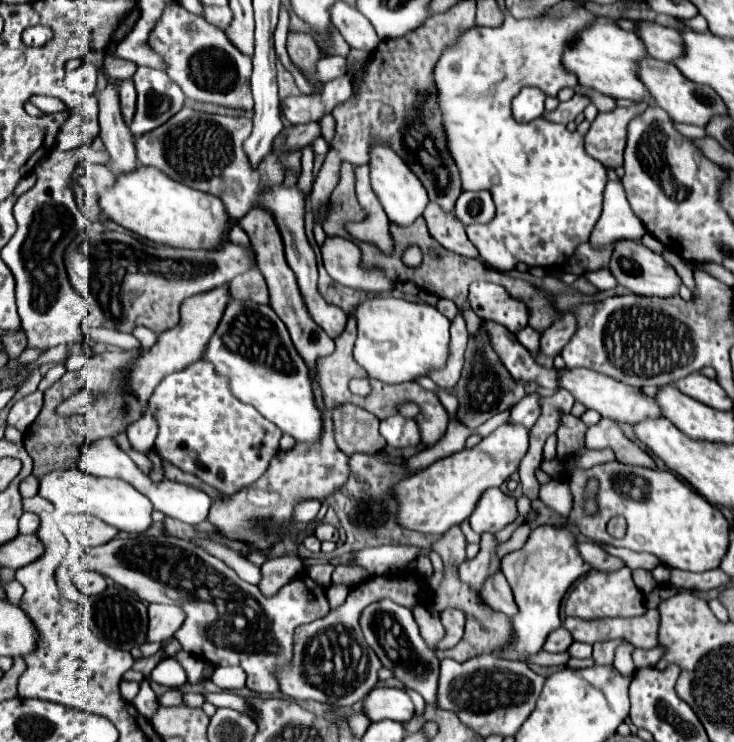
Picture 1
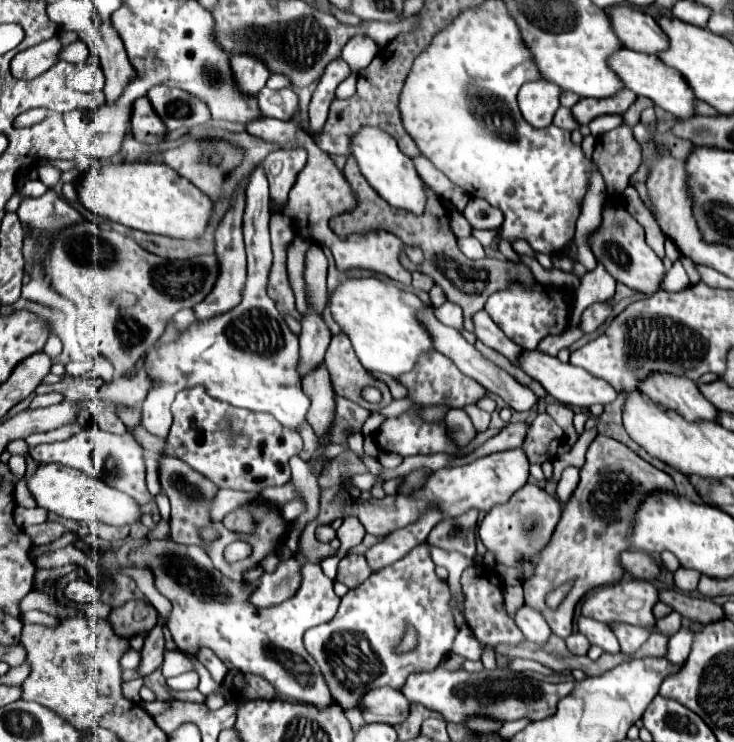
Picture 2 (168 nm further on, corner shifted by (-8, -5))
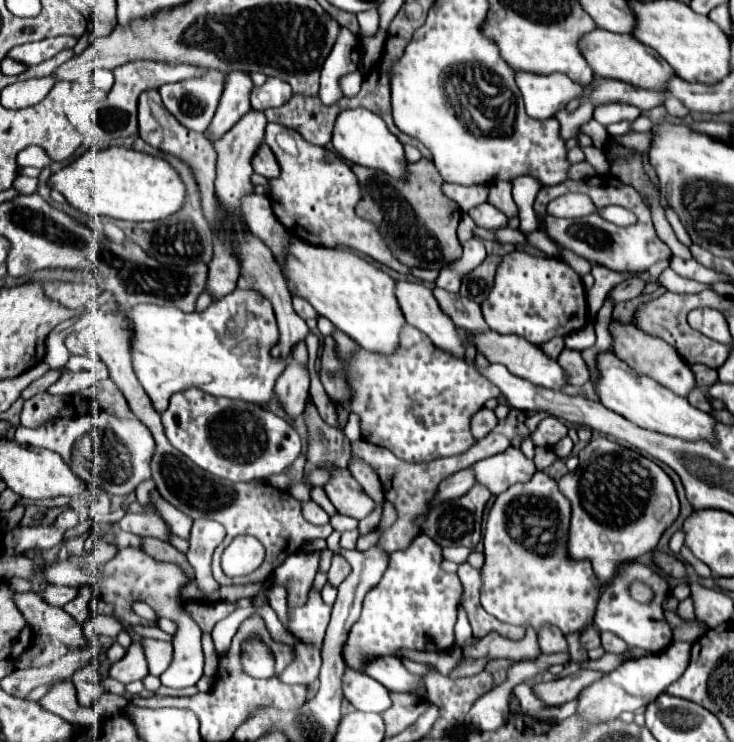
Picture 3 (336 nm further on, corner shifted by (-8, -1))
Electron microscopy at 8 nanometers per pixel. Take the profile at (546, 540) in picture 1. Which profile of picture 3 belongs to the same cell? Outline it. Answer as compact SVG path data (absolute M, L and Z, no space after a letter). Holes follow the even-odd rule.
M592 439L578 457L578 469L558 481L572 503L568 551L574 559L590 559L604 585L620 561L638 559L656 549L662 533L680 515L680 501L672 479L654 461L610 439Z

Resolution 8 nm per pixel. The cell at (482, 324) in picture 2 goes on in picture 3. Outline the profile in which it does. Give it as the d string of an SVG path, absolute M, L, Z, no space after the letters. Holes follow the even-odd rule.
M440 287L434 289L434 297L436 297L440 309L444 313L448 313L448 317L454 321L454 325L470 329L470 331L484 331L484 329L488 329L484 325L484 319L482 319L478 303L462 297L460 293L450 293L450 291L440 289Z

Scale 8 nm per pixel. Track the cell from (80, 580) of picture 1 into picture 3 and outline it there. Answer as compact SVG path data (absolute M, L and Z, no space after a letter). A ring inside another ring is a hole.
M48 585L40 597L48 603L48 605L54 605L54 607L64 607L68 601L72 601L76 597L78 589L68 589L68 587L56 587L56 585Z

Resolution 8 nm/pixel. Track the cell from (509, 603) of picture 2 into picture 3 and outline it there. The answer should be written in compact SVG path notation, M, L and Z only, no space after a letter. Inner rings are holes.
M528 627L526 634L522 639L514 641L508 637L502 637L498 633L490 633L482 639L478 639L474 645L462 649L462 661L456 665L456 669L450 673L450 679L462 679L462 677L472 677L478 675L484 665L490 659L504 657L504 659L528 659L528 657L538 657L540 647L536 632Z

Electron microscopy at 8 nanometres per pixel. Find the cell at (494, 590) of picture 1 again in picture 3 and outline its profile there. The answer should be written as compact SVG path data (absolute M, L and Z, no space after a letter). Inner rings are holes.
M544 627L538 633L538 643L542 653L568 653L568 643L566 637L560 633L556 627Z

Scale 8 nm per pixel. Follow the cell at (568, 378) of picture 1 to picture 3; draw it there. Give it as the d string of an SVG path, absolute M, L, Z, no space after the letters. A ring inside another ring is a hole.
M458 327L456 329L462 337L464 343L468 343L472 339L472 345L476 349L476 353L484 355L490 363L500 363L504 365L508 371L512 371L512 375L516 377L522 377L534 385L540 385L540 387L548 387L548 389L562 389L566 385L564 381L564 371L560 371L560 365L550 359L546 353L542 353L540 347L524 341L522 337L516 337L516 335L502 335L502 333L496 333L492 329L486 329L486 331L480 331L480 333L474 333L474 331L468 331L468 329L462 329Z

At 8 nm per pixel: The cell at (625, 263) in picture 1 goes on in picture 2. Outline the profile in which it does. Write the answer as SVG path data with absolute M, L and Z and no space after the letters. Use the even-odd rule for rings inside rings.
M620 203L620 209L616 209L616 213L602 213L602 225L600 225L600 229L596 233L592 233L590 247L592 247L594 255L596 255L596 259L600 259L600 263L608 269L608 273L618 283L624 283L626 287L648 293L648 295L662 289L662 279L666 277L664 263L646 245L642 225L634 217L628 215L628 211L624 209L622 203Z

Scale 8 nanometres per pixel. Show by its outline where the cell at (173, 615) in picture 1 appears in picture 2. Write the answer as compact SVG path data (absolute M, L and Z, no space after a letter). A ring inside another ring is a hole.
M156 623L156 627L148 633L146 641L144 641L144 647L140 651L142 655L142 665L138 667L138 671L142 673L142 677L150 675L156 667L162 665L164 661L164 623Z

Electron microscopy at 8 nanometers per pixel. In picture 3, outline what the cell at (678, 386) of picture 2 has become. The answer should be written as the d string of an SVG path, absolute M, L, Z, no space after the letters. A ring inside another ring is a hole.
M610 319L608 331L610 331L612 341L614 341L614 353L622 361L632 365L636 371L652 377L654 381L658 381L660 385L668 387L670 391L674 391L676 395L682 395L682 397L686 397L688 391L696 385L688 363L684 363L682 357L676 353L676 349L672 345L668 345L666 341L642 331L640 327L632 325L632 323L622 323L622 321L616 321L616 319Z

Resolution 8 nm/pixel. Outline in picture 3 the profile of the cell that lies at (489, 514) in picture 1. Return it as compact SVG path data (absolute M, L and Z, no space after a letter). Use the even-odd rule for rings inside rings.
M544 471L526 483L516 483L512 489L500 493L488 513L486 531L484 531L484 565L480 601L482 607L496 619L518 625L532 627L540 631L544 625L558 627L564 635L582 631L594 623L594 611L600 597L600 581L592 571L588 559L572 559L568 555L568 529L570 529L570 501L560 493L556 481Z

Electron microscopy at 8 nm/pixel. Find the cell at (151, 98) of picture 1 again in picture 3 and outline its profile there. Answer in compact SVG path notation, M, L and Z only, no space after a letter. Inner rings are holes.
M206 71L202 77L168 83L160 87L164 107L188 129L204 133L222 97L226 77L220 71Z

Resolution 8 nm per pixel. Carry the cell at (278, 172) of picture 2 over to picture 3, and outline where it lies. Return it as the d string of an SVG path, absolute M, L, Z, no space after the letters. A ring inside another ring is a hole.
M262 143L258 147L258 151L256 151L256 155L252 157L252 169L254 169L254 173L264 175L266 179L272 179L272 177L278 177L280 175L278 161L276 161L272 149L266 143Z

